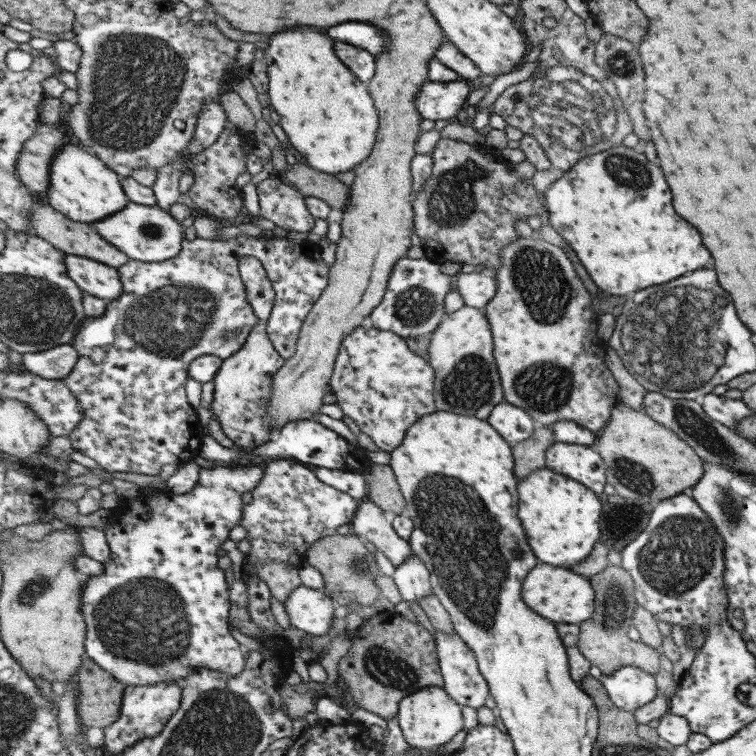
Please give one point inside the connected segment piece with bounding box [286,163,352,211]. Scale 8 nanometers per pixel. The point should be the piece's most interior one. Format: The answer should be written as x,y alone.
311,182

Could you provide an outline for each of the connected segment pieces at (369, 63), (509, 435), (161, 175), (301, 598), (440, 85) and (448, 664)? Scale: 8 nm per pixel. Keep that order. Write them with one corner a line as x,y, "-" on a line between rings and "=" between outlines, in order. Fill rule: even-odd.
336,42
335,54
338,54
347,68
363,78
363,82
370,82
376,75
376,58
373,53
346,42
=
499,404
493,410
489,422
499,430
499,434
509,444
524,442
534,434
539,426
525,410
513,406
513,404
=
173,159
171,163
162,166
159,169
157,180
153,185
159,207
163,207
165,211
170,212
170,207
179,202
181,193
179,192
179,178
183,176
183,161
181,159
=
301,585
291,592
289,600
284,604
295,628
315,638
325,636
336,621
337,604
332,596
325,596
321,590
=
468,79
447,82
423,82
421,92
417,94
419,111
423,118
431,120
449,120
465,108
471,94
471,82
=
436,630
436,642
438,643
438,657
440,658
440,667
445,680
444,690
454,698
459,704
470,706
475,709
485,706
487,698
492,696
490,693
490,684
484,677
478,664
478,658
471,650
471,646
455,634
443,634
441,630

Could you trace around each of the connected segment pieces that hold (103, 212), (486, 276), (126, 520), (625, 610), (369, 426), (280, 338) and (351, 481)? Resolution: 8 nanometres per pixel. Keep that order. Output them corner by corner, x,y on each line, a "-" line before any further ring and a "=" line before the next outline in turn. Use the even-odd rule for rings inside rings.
68,143
51,164
51,187
46,197
48,203
61,214
67,214
67,218
91,224
121,212
130,202
125,192
120,174
103,164
97,156
83,150
83,146
=
488,270
457,273
454,290
463,295
466,305
485,310
499,290
499,281
495,272
=
233,466
233,467
214,467
202,468
200,470
200,478
193,490
184,494
173,494
169,489
157,492
155,496
150,497
149,494
131,500
131,502
119,502
115,509
108,516
108,521
103,526
107,541
112,551
109,562
105,562
105,574
101,576
88,576
85,582
85,590
83,590
83,615
87,623
87,640
86,653
95,663
100,665
106,671
109,671
116,679
129,686
150,685
153,683
161,683
163,681
171,683
171,681
181,682
185,677
191,675
191,671
195,667
209,667
209,669
231,673
232,675
240,675
246,669
245,653
241,650
241,644
233,638
231,630
229,630
229,610
231,610
231,600
229,600
229,584
227,584
227,576
225,569
219,566
221,558
221,544
225,540
229,540
229,533
233,528
241,524
243,520
243,492
252,493
263,479
264,468
259,466
=
609,566
599,576
593,576
591,582
595,582
595,592
599,592
599,610
593,614
595,618
589,618
579,625
579,648
582,653
591,659
602,675
611,676
622,666
637,666
654,675
659,673
663,663
661,652
641,640
633,641
627,636
629,626
633,626
632,618
638,605
633,576
621,566
=
364,323
343,340
330,384
336,402
344,414
351,418
379,449
392,454
395,448
402,445
415,422
438,411
434,391
435,378
436,372
429,360
411,351
406,339
395,332
=
239,235
229,240
207,240
205,238
187,240
184,238
183,248
175,258
161,262
143,262
130,259
126,265
123,265
119,269
124,286
124,292
121,294
121,298
109,301
107,311
105,311
105,314
103,314
101,318
97,316
87,317
86,320
82,322
82,326
72,342
75,349
78,350
79,360
70,376
63,379
63,381
67,383
67,387
69,387
69,389
73,391
73,394
75,394
75,397
79,399
79,403
82,404
83,411
85,411
86,415
86,418
83,418
80,426
70,435
72,447
85,456
91,457
109,473
124,472
157,476
165,464
179,464
179,462
183,463
193,460
200,452
203,438
206,438
206,436
203,435
203,426
199,423
199,416
197,416
196,410
193,410
193,406
191,402
189,402
188,392
185,392
184,382
187,382
190,378
189,368
191,363
204,354
217,355
224,359
233,357
234,354
238,353
243,348
243,345
246,344
251,332
253,332
255,326
259,324
259,316
263,313
268,315
267,332
271,342
274,343
274,347
283,355
283,358
291,358
291,355
297,353
299,332
301,332
303,320
311,313
313,304
319,300
319,297
323,296
323,291
327,288
327,282
329,282
329,267
329,263
323,260
321,246
319,246
318,243
307,240
291,242
291,239
287,236
279,238
-
246,256
258,258
263,263
271,282
273,282
277,299
275,299
274,306
265,312
256,309
255,306
251,304
249,294
244,286
240,262
242,258
=
314,468
314,472
323,483
333,486
359,500
366,500
368,496
368,483
361,472
346,472
343,470
330,470
329,468

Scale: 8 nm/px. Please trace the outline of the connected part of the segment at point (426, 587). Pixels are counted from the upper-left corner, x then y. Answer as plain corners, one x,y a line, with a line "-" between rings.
415,554
395,568
393,580
407,602
419,603
434,594
430,570

